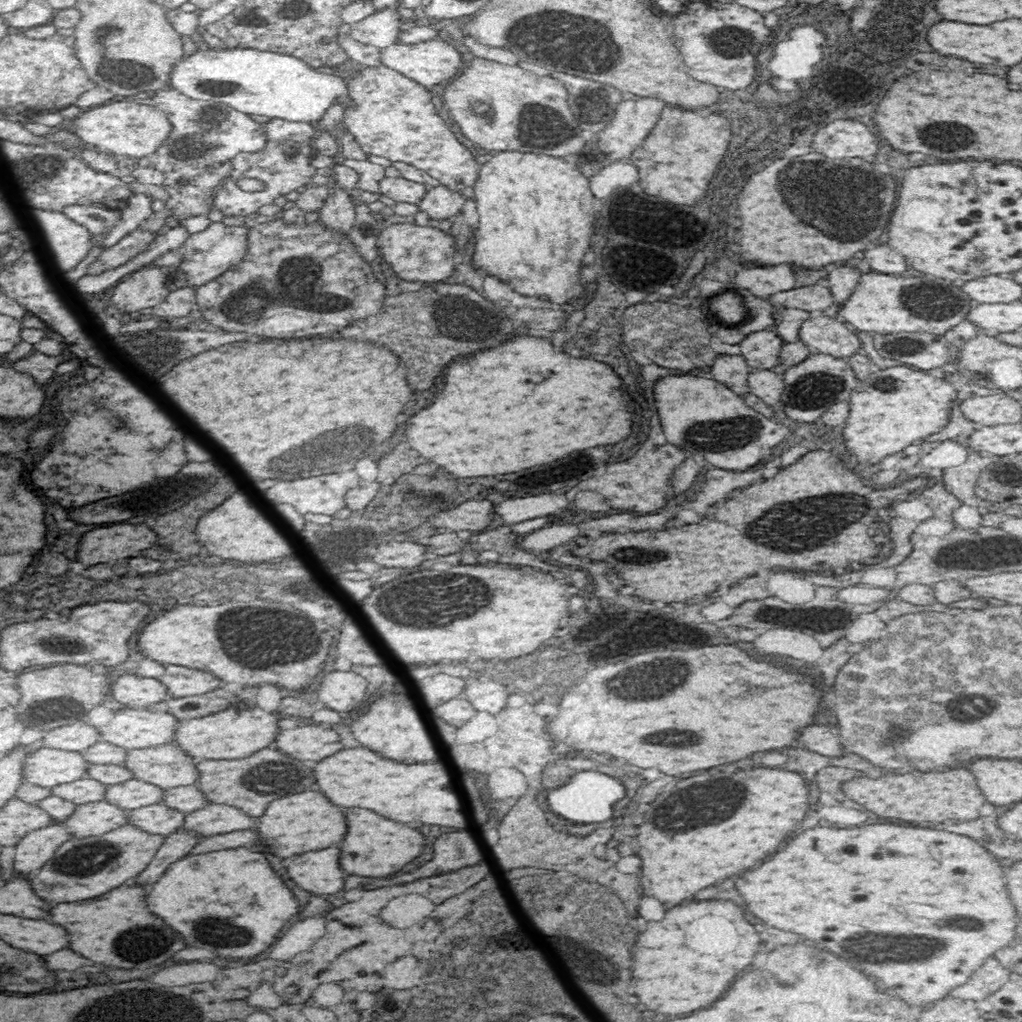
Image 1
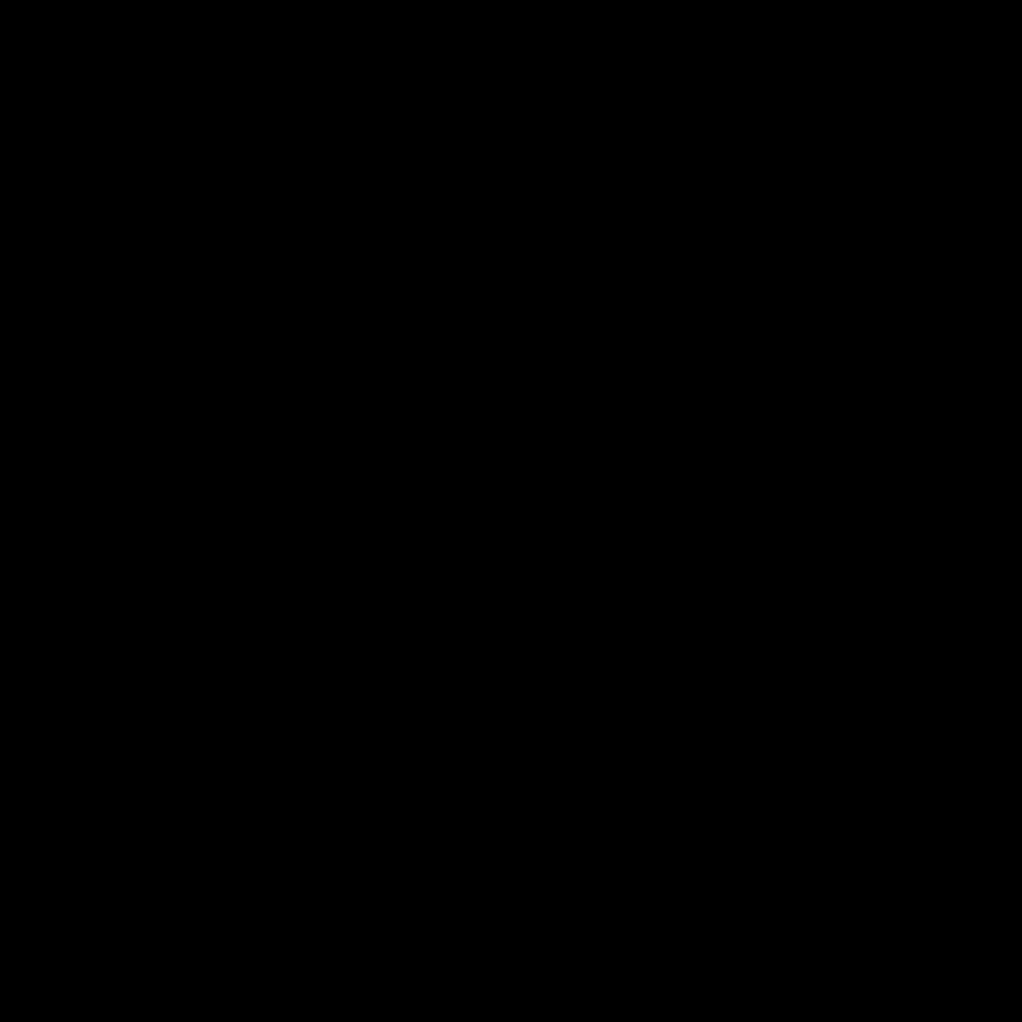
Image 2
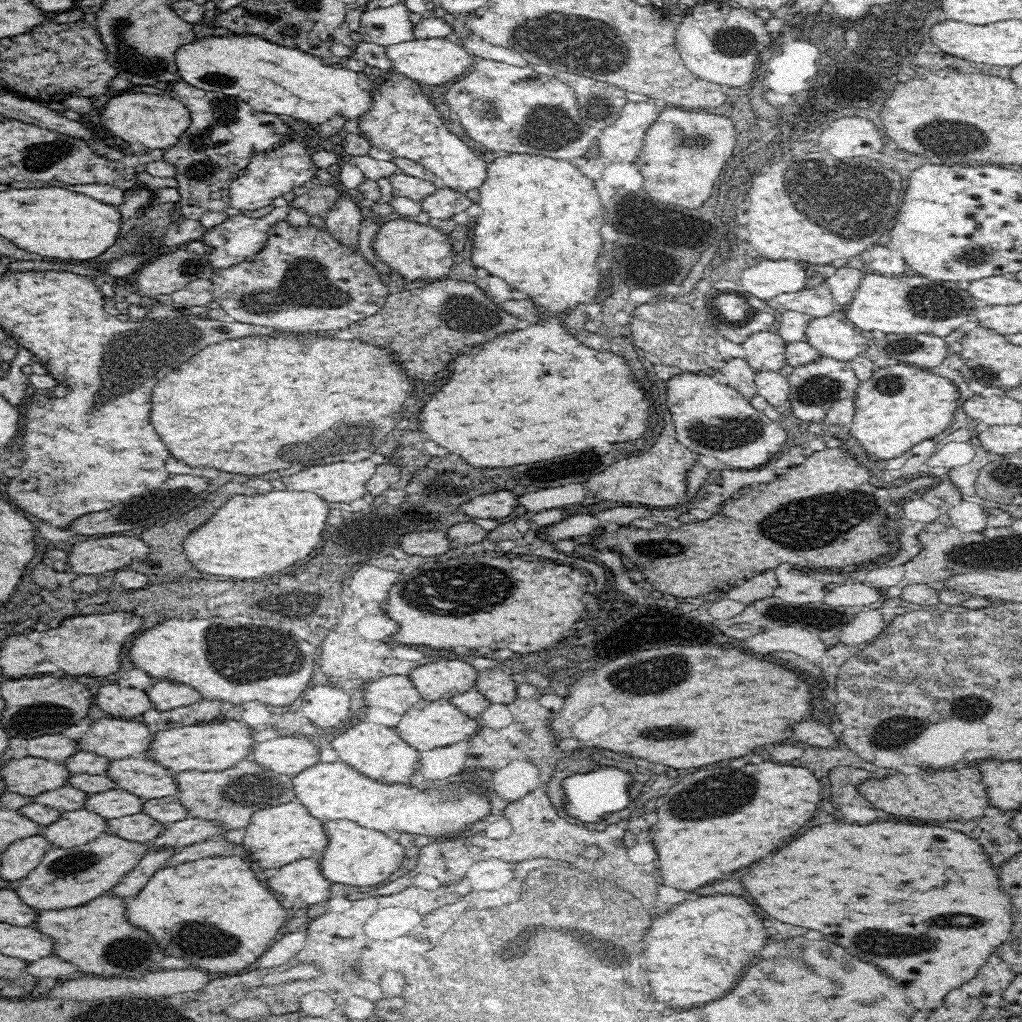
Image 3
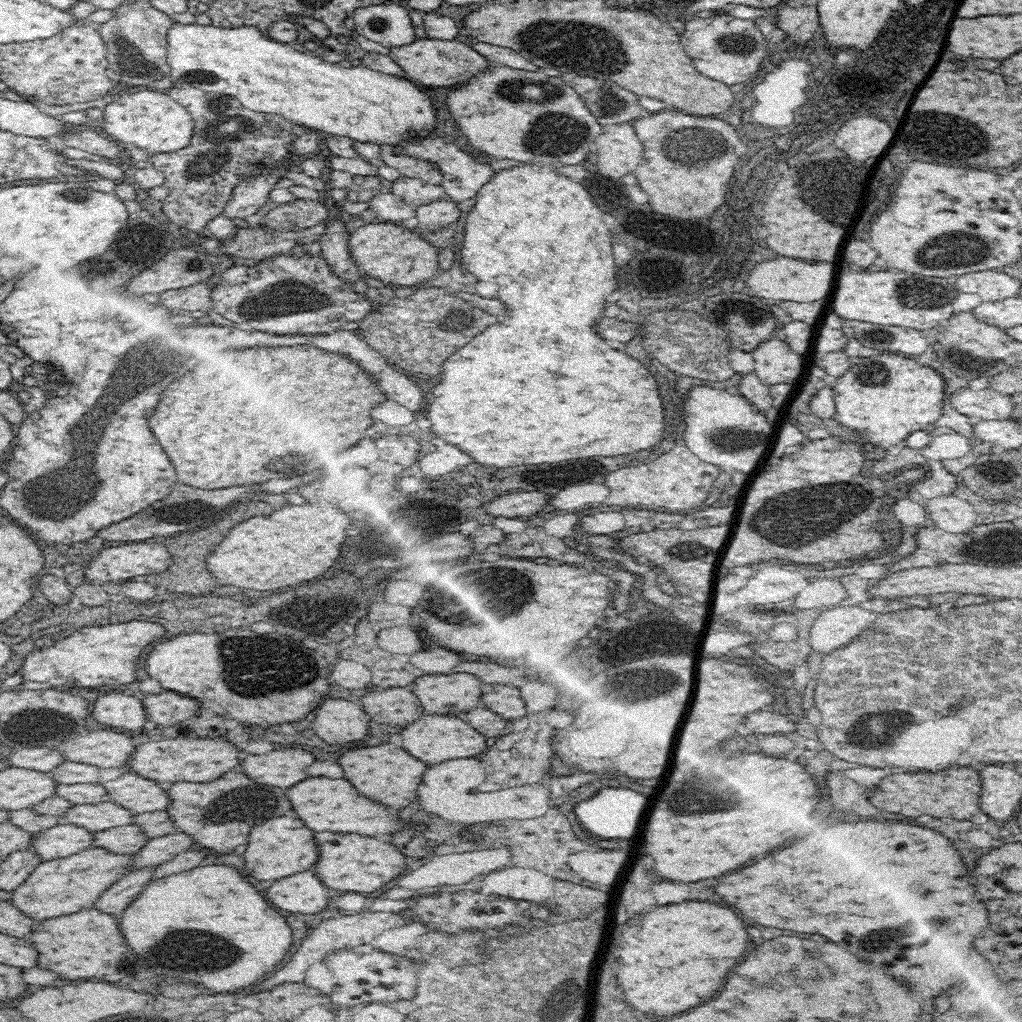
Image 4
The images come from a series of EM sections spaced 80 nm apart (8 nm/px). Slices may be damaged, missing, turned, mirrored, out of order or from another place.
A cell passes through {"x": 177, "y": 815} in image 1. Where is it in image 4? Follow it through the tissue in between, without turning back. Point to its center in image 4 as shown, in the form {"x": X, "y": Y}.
{"x": 124, "y": 840}

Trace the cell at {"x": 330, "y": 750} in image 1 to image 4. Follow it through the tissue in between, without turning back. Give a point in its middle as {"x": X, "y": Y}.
{"x": 281, "y": 767}

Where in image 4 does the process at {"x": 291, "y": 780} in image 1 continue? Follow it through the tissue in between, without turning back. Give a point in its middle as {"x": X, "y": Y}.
{"x": 219, "y": 814}

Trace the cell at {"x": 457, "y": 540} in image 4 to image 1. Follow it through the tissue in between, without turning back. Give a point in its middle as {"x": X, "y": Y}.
{"x": 401, "y": 555}

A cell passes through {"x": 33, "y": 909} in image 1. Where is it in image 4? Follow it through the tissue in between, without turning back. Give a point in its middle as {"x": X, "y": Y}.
{"x": 7, "y": 917}

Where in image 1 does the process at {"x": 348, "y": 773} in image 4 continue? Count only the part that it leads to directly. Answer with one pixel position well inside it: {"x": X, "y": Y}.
{"x": 401, "y": 733}

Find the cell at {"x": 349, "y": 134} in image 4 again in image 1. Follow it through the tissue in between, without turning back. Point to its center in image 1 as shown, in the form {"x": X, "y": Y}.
{"x": 277, "y": 85}

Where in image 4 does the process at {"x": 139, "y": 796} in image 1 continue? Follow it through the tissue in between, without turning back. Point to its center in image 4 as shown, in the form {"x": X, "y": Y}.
{"x": 109, "y": 815}

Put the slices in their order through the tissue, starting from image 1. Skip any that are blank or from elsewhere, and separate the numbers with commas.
1, 3, 4

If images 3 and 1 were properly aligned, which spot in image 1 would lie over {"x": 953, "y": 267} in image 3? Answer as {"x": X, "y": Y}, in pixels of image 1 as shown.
{"x": 952, "y": 268}

